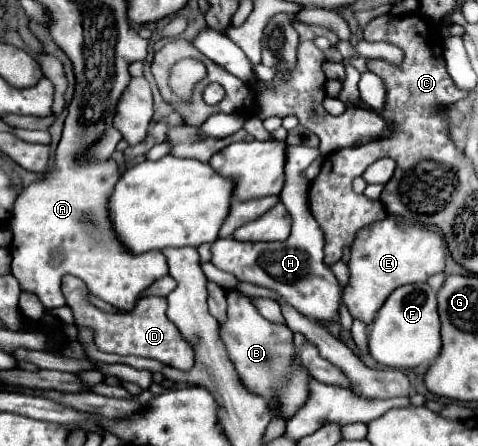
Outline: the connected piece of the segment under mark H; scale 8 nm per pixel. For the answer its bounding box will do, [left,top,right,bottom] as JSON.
[212,144,342,322]

